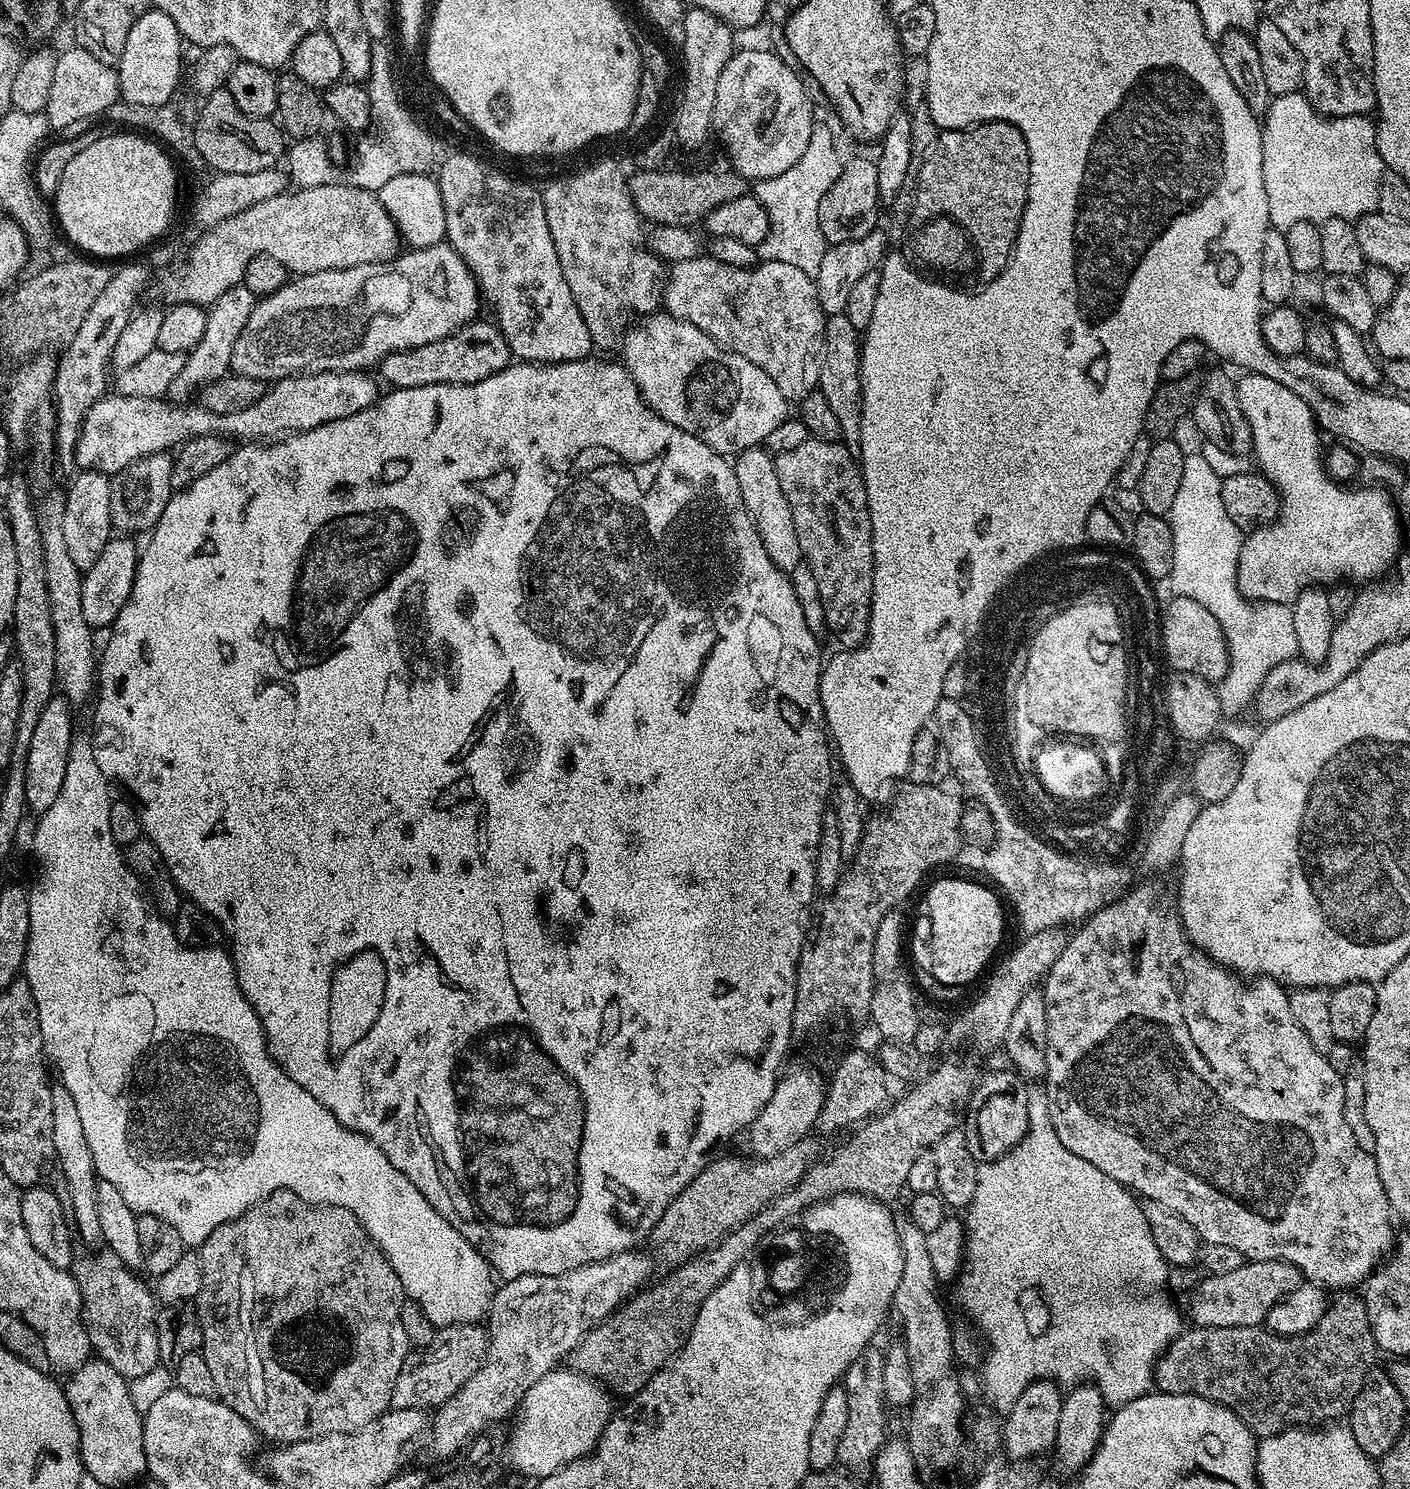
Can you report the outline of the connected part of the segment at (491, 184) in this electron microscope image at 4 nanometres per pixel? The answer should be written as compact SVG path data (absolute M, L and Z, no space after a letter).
M460 150L453 151L452 156L439 166L438 181L446 210L446 243L466 262L466 266L476 277L476 282L480 285L487 303L488 300L492 303L492 308L496 311L494 323L499 328L500 333L508 338L508 349L512 351L513 357L520 362L538 364L561 364L567 360L589 359L594 352L590 330L586 330L586 322L578 310L578 302L574 302L574 294L562 274L562 262L558 262L558 250L554 250L554 238L550 238L550 226L546 226L546 210L544 209L544 197L541 189L539 187L531 188L530 185L523 184L520 180L511 180L510 177L503 176L502 173L495 172L492 168L487 168L478 157L471 156L468 152L460 152Z

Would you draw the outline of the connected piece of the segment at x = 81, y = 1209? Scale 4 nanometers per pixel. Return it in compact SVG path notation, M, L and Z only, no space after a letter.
M62 1086L52 1090L52 1117L54 1118L54 1150L58 1154L60 1169L64 1175L63 1187L68 1188L67 1203L70 1205L70 1220L75 1231L88 1244L101 1243L98 1226L98 1190L94 1154L90 1154L90 1146L86 1143L86 1133L82 1130L82 1122L78 1108Z

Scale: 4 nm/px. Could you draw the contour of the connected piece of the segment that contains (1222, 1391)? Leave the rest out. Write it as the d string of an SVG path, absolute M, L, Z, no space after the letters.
M1344 1290L1331 1297L1322 1318L1310 1331L1297 1336L1279 1336L1267 1327L1218 1326L1193 1327L1183 1331L1160 1357L1153 1368L1153 1383L1164 1393L1186 1394L1206 1398L1226 1406L1257 1438L1273 1436L1284 1428L1316 1426L1321 1422L1336 1422L1349 1415L1366 1374L1377 1363L1376 1339L1370 1330L1370 1318L1359 1295Z

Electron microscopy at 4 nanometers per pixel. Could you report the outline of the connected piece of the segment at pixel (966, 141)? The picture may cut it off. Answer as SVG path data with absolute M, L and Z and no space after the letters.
M986 120L983 124L975 125L971 128L953 128L944 130L937 135L935 146L928 152L928 157L924 160L922 170L918 174L918 182L914 186L916 192L916 205L913 206L911 215L917 216L920 222L927 222L936 217L948 217L957 224L970 241L971 247L976 247L976 256L980 259L980 276L981 281L987 282L998 278L998 274L1002 274L1002 270L1008 268L1008 263L1012 260L1012 252L1016 248L1016 239L1020 233L1020 223L1022 222L1022 214L1026 210L1026 202L1028 201L1028 187L1030 186L1030 154L1026 150L1026 138L1022 134L1022 130L1018 130L1018 126L1014 126L1005 120Z

